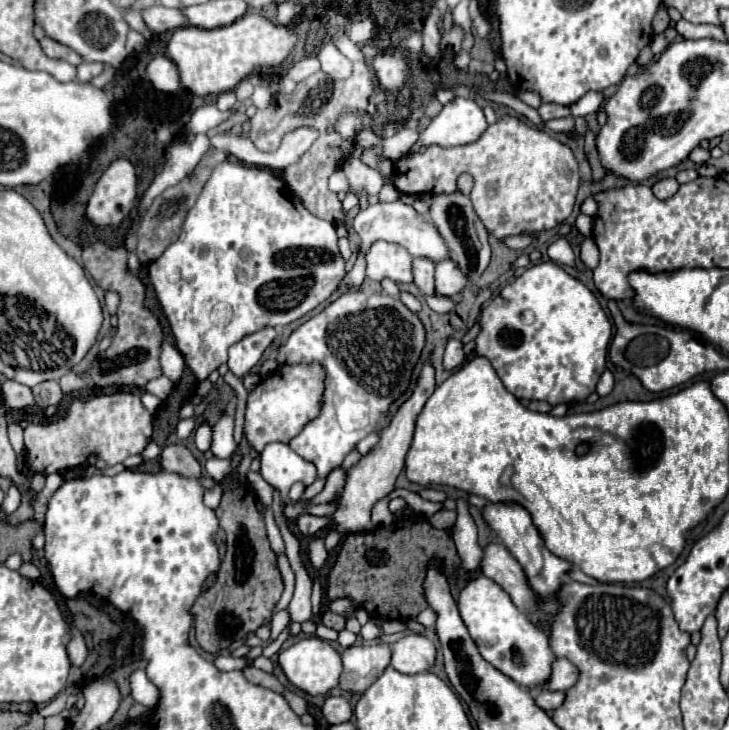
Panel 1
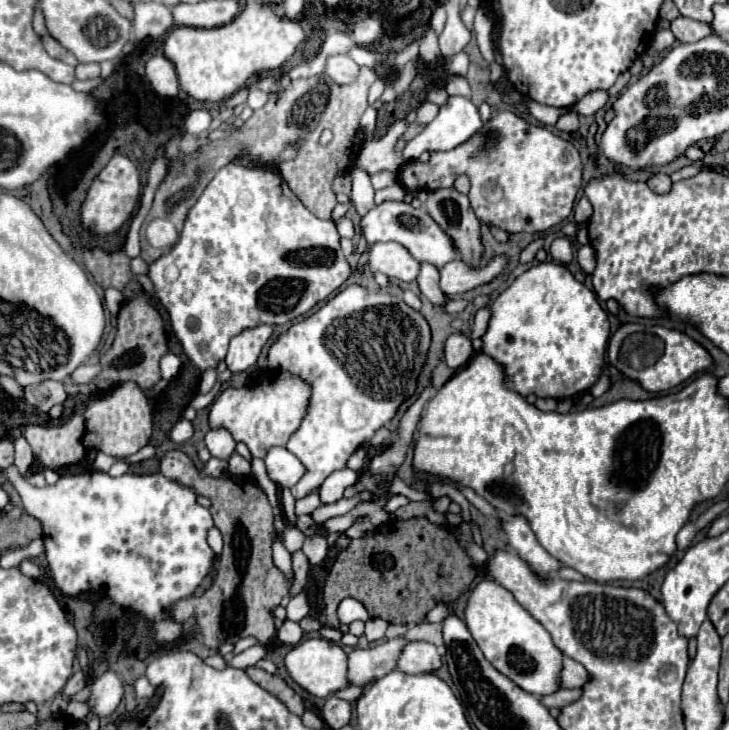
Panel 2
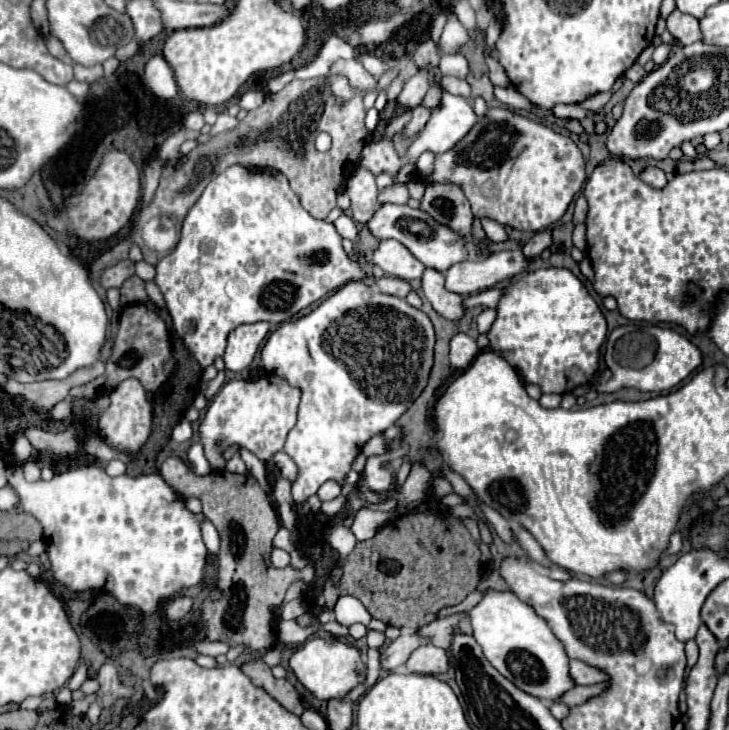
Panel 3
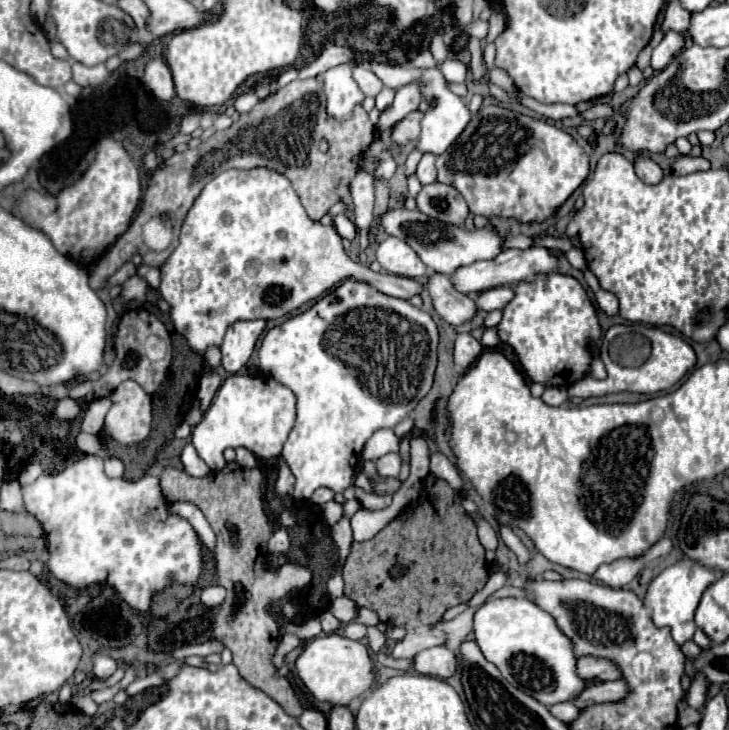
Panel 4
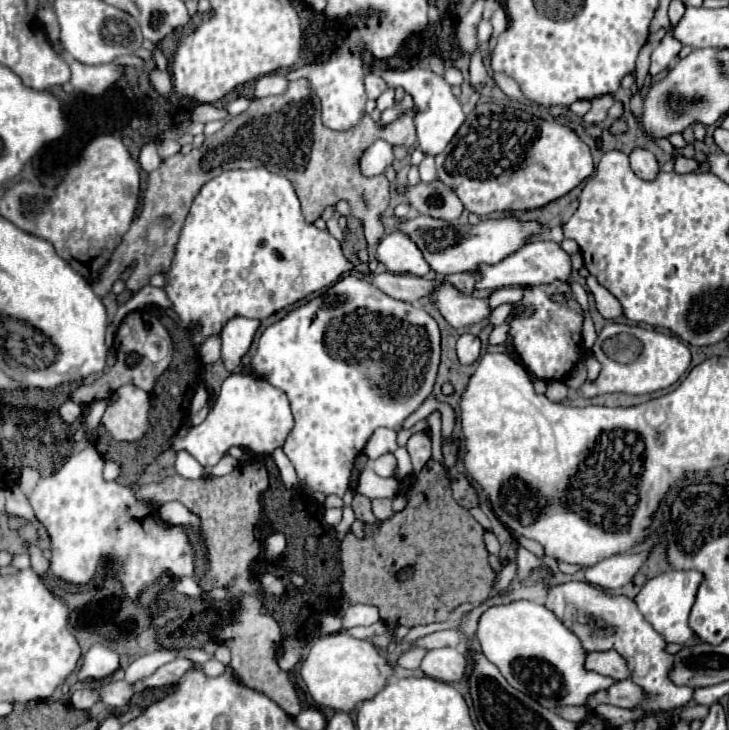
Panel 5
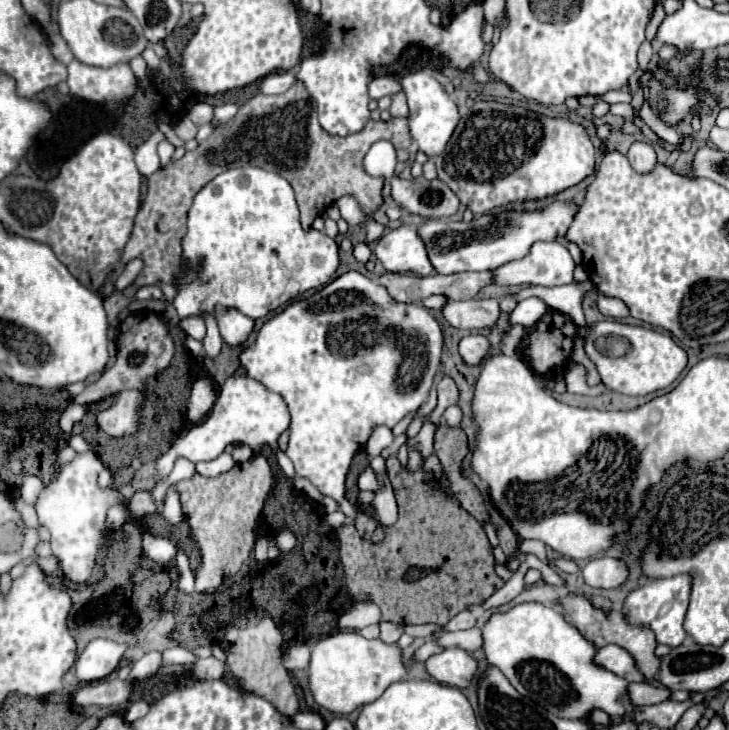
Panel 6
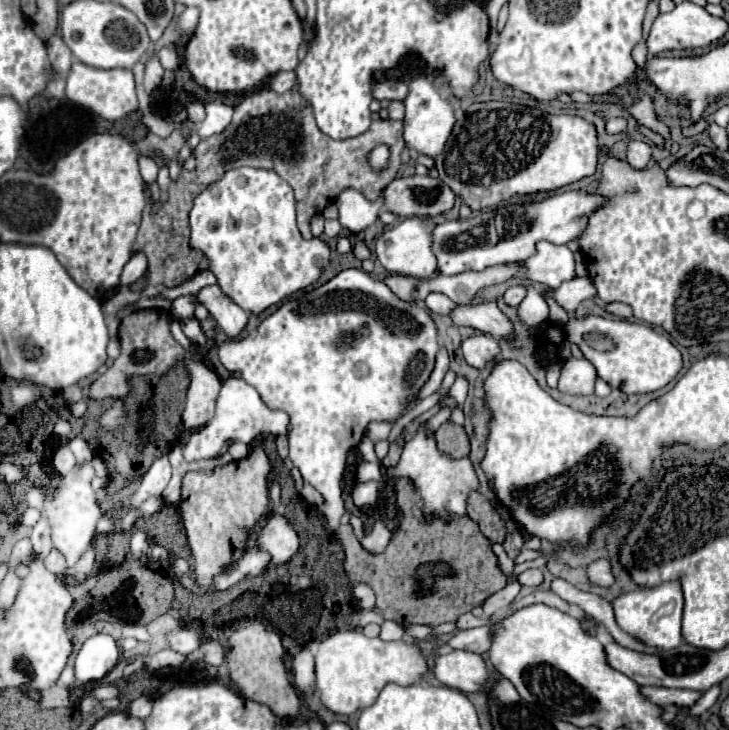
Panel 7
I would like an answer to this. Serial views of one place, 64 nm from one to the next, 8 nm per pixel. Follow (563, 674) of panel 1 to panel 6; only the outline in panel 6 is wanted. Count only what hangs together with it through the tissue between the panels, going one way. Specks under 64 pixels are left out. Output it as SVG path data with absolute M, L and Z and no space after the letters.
M614 644L600 648L594 656L594 664L602 666L604 670L608 670L612 674L618 674L620 678L626 678L628 682L642 682L642 678L644 678L638 672L632 656L624 648L614 646Z

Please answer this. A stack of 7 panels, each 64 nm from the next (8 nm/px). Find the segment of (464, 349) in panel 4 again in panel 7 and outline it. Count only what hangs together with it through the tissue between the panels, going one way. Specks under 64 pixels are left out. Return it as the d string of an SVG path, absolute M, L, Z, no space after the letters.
M474 334L462 342L462 356L474 368L484 368L498 352L498 342L488 334Z

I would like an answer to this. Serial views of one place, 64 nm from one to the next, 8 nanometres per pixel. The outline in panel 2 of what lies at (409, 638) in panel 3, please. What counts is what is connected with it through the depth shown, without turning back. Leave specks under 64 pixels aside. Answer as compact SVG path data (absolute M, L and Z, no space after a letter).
M404 638L372 644L368 648L352 648L348 652L348 682L350 686L370 686L374 680L386 676L396 668Z

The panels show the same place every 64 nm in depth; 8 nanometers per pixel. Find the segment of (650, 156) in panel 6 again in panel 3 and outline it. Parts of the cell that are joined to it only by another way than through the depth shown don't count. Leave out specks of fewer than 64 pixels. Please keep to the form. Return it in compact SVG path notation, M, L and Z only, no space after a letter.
M650 166L650 168L646 168L644 172L642 172L642 176L640 176L648 186L652 186L652 188L664 188L666 184L668 184L668 180L666 180L666 174L660 170L660 168L654 168L654 166Z

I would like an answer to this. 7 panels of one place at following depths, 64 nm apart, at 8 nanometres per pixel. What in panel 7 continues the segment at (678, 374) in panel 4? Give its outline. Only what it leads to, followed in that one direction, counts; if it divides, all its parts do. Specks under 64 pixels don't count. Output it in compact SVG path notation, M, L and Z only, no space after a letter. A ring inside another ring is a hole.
M588 316L582 320L570 318L566 322L566 338L570 342L580 344L586 358L594 364L598 376L604 382L608 382L610 388L622 390L624 394L648 394L658 388L664 388L678 376L678 372L684 366L680 350L664 334L656 332L654 328L646 324L628 324L626 320L604 320L604 318L594 318L594 316ZM590 334L610 336L616 344L616 350L598 352L590 348L590 344L586 342L586 336Z

